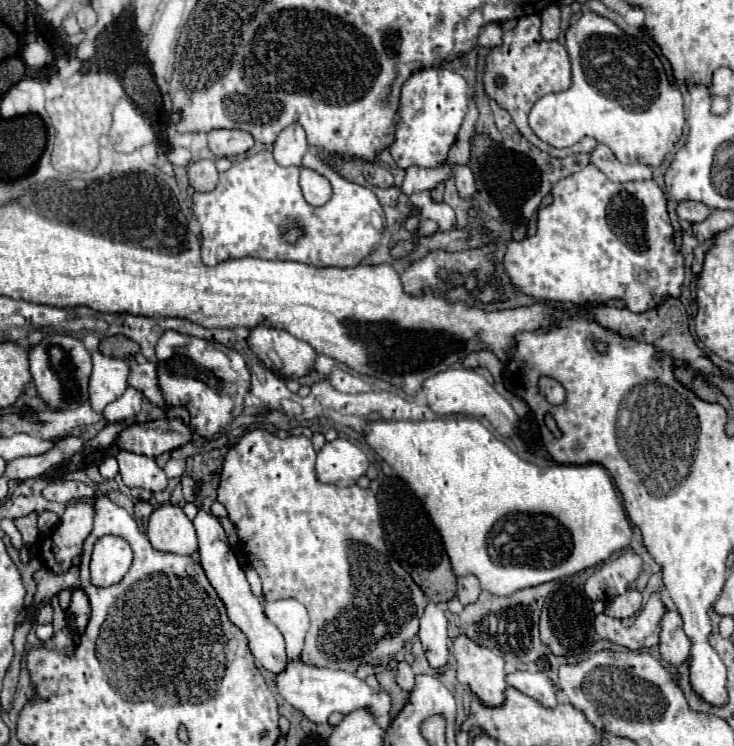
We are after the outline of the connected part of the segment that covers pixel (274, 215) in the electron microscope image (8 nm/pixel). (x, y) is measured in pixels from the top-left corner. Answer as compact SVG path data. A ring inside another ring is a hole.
M310 148L306 156L302 158L302 168L312 168L318 174L322 174L332 184L332 198L320 208L310 206L300 190L298 178L300 178L300 166L278 166L272 158L270 150L262 150L254 156L240 158L232 164L230 170L220 174L220 182L216 190L212 192L196 192L192 198L192 212L196 220L202 224L202 260L208 266L216 266L226 260L236 260L244 256L258 256L264 260L294 260L310 266L336 266L336 268L352 268L358 266L366 256L370 256L372 248L380 242L384 232L384 210L376 198L376 194L364 186L352 184L344 180L338 172L334 172L332 166L328 166L320 158L320 150ZM292 226L298 226L304 230L304 234L292 244L286 240L286 232Z

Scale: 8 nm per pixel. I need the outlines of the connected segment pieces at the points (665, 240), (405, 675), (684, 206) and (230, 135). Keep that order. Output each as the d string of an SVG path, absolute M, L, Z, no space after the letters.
M588 164L584 170L562 178L560 182L554 184L552 188L552 204L546 208L538 210L538 230L532 238L524 238L524 240L512 240L506 244L506 254L502 260L502 266L506 270L506 274L510 276L510 282L520 288L522 294L526 296L534 296L538 300L552 300L552 302L572 302L572 304L584 304L584 302L608 302L608 300L622 300L624 306L632 312L646 312L654 306L658 306L660 302L664 302L666 298L680 298L680 288L684 284L684 256L680 250L674 248L674 228L670 224L668 212L666 212L666 196L664 190L654 182L626 182L626 184L616 184L612 180L608 180L596 166Z
M400 662L400 664L398 664L396 684L398 684L404 692L410 692L410 690L414 688L414 672L412 672L410 664L406 664L406 662Z
M684 200L678 204L678 218L688 220L688 222L702 222L710 216L710 208L702 202L692 202L692 200Z
M210 130L208 132L210 150L220 156L240 156L254 146L254 138L242 130Z

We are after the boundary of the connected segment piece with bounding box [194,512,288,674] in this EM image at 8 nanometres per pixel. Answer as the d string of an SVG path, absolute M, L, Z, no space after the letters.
M198 512L198 516L194 518L194 528L198 532L198 538L208 542L210 544L200 544L198 552L200 552L200 560L202 560L202 568L210 580L210 584L214 586L214 590L218 592L220 600L224 602L226 610L228 610L228 616L230 620L246 634L248 638L248 646L250 646L250 652L254 654L256 662L260 666L264 666L268 672L272 674L278 674L278 670L282 670L282 666L288 662L286 658L286 652L284 652L284 638L280 634L280 630L266 620L266 616L262 614L262 602L260 598L256 598L252 592L250 592L250 584L226 540L226 534L222 530L222 526L218 524L218 520L208 514L208 512Z

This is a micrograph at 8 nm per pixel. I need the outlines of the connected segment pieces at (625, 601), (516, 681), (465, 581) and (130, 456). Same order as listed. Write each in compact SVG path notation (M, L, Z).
M628 588L624 594L612 598L610 602L606 602L606 614L614 616L614 618L630 618L632 614L636 614L642 608L642 594L634 588Z
M514 672L506 676L506 682L522 694L538 700L544 708L554 708L558 704L556 690L544 672Z
M458 576L458 598L460 598L460 602L464 606L476 602L478 594L480 594L478 578L474 578L474 576Z
M120 450L120 454L116 458L120 464L122 480L128 488L136 486L136 488L144 488L150 492L162 492L168 486L168 478L166 478L164 470L158 468L152 458L146 458L142 454L134 454L134 452L126 452L126 450Z

